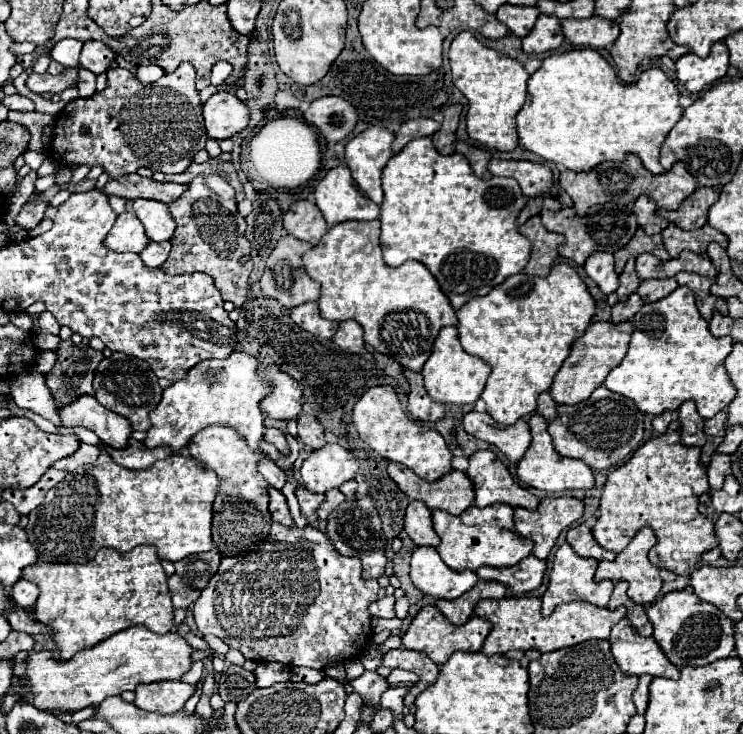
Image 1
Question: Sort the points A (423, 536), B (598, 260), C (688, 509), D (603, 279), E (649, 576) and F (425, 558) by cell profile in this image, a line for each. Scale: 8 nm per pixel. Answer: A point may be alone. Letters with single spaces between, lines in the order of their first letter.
A
B D
C
E
F

